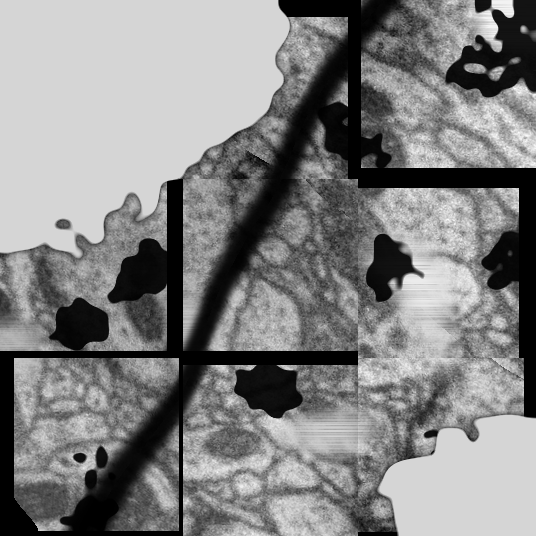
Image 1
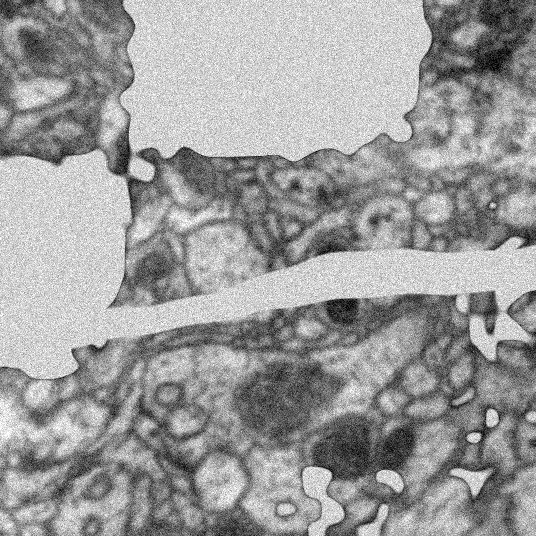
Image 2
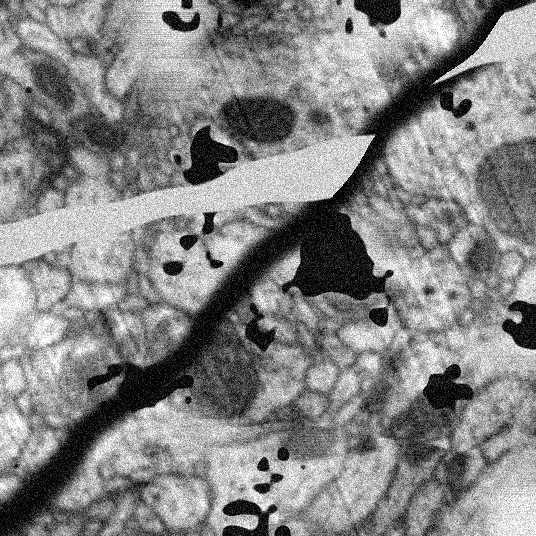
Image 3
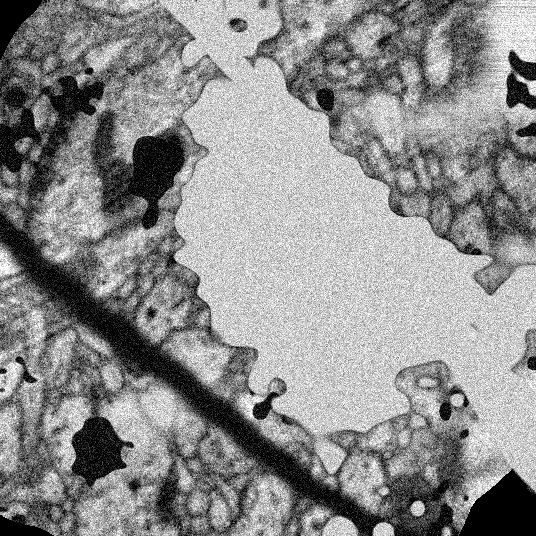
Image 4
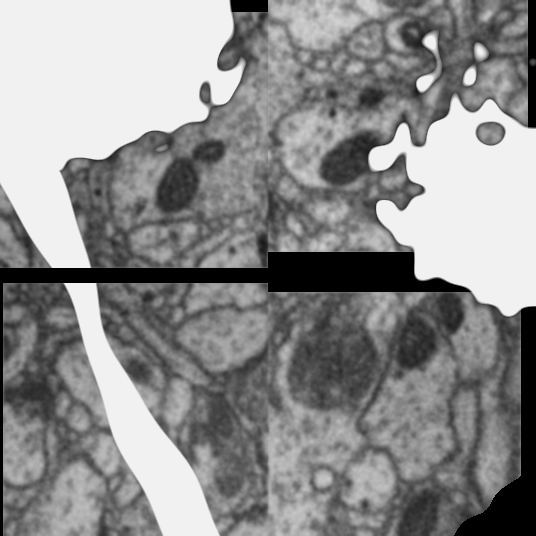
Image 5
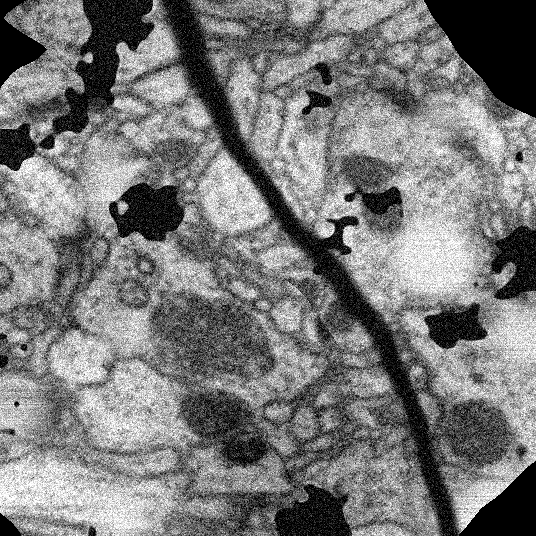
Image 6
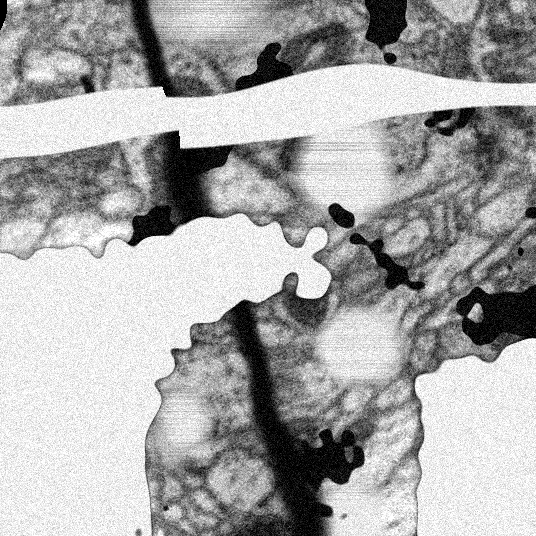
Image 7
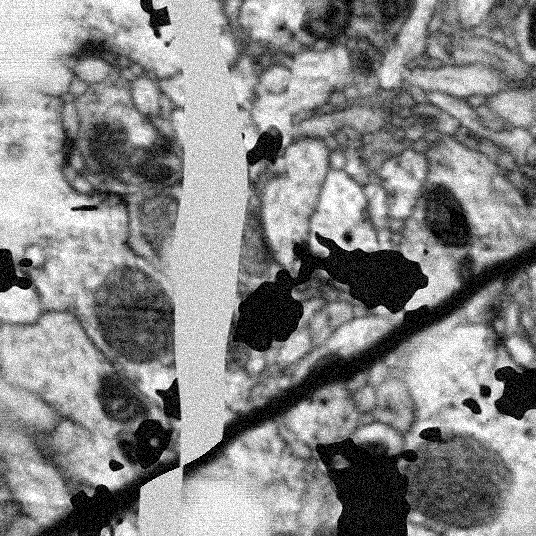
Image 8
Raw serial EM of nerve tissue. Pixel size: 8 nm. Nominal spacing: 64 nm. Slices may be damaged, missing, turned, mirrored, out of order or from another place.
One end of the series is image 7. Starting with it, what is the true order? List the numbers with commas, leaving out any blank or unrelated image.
7, 2, 4, 6, 1, 5, 8, 3

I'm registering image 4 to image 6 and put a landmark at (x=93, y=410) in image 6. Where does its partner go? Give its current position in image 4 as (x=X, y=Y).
(x=407, y=465)

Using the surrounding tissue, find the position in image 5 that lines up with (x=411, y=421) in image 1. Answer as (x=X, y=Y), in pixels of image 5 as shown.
(x=256, y=506)

